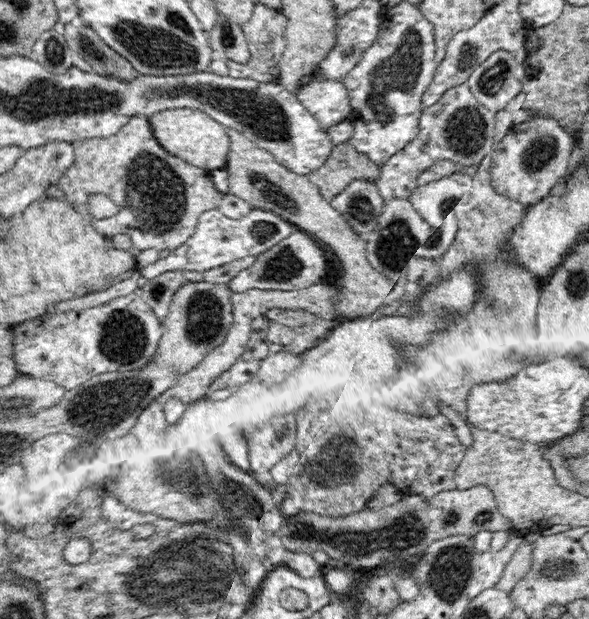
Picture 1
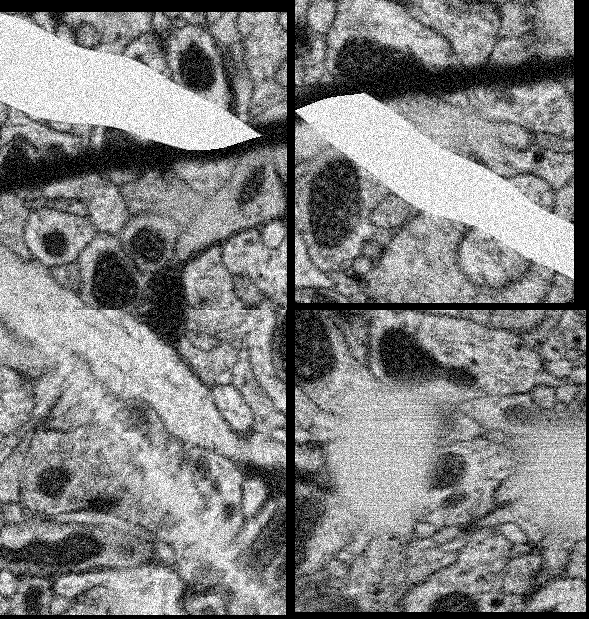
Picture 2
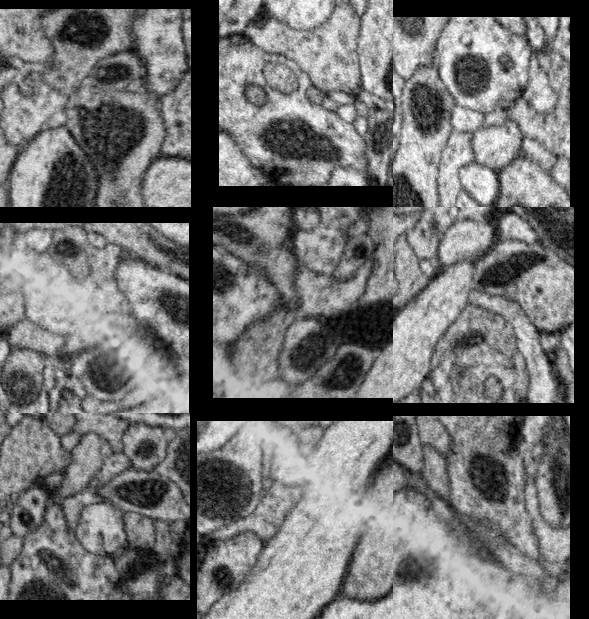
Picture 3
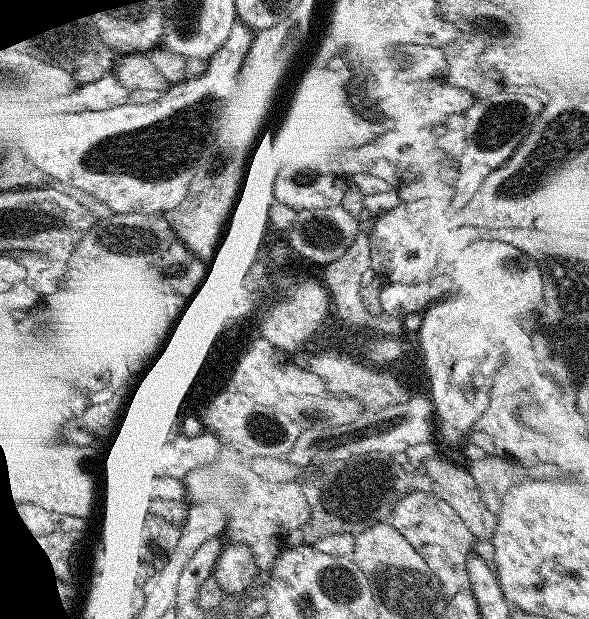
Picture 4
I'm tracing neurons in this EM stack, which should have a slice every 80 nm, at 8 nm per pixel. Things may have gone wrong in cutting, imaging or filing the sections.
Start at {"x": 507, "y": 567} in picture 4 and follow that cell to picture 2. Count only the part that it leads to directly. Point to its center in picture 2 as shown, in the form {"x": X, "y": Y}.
{"x": 495, "y": 251}

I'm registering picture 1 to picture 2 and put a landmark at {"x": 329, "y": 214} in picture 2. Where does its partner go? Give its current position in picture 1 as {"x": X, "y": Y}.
{"x": 165, "y": 211}

